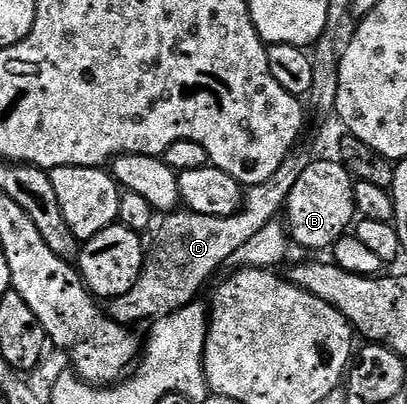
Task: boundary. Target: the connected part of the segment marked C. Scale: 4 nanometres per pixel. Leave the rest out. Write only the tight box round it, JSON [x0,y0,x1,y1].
[107,129,341,327]

